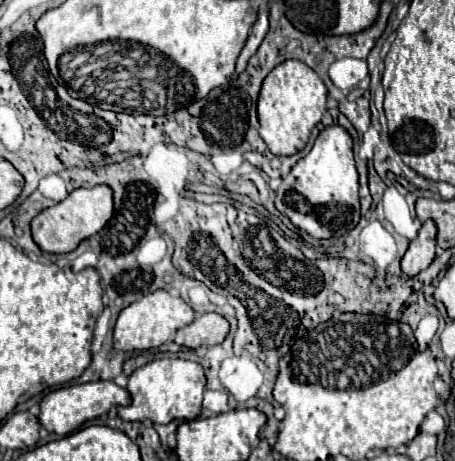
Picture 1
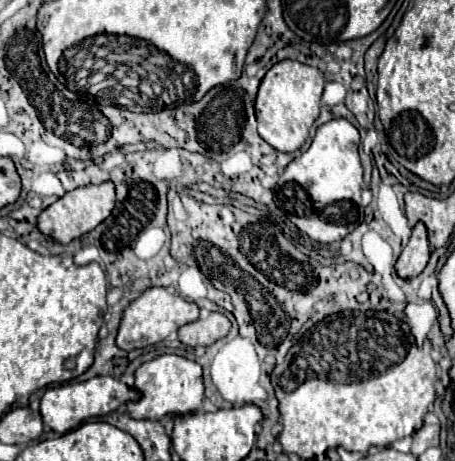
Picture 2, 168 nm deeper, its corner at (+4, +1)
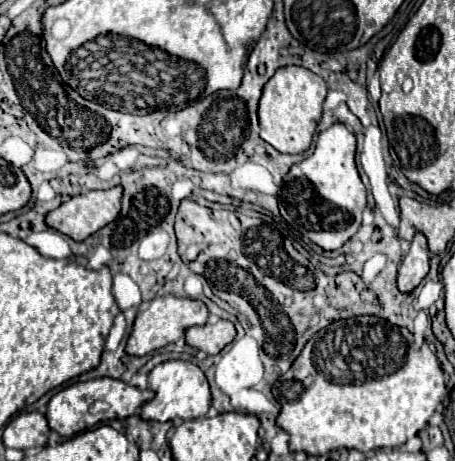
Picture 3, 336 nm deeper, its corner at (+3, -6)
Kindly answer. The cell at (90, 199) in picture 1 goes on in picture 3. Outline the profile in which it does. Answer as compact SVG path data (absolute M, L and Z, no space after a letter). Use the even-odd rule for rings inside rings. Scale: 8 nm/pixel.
M122 186L72 196L46 216L46 224L76 242L82 242L118 216L120 198Z

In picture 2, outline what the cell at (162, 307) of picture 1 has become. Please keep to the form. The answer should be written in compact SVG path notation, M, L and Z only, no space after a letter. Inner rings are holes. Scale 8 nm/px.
M151 287L143 291L135 301L131 301L129 307L123 311L121 325L117 331L117 347L131 351L147 345L155 345L163 341L167 335L171 335L175 329L179 329L181 325L193 323L197 317L199 317L199 307L195 303L185 301L175 293L169 293L165 287Z

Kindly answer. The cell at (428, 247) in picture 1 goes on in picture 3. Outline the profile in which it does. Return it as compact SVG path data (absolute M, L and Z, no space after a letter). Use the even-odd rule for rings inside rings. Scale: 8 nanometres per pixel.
M416 234L410 244L410 252L404 256L404 262L398 268L398 290L412 292L428 274L428 264L430 252L426 246L426 236Z

